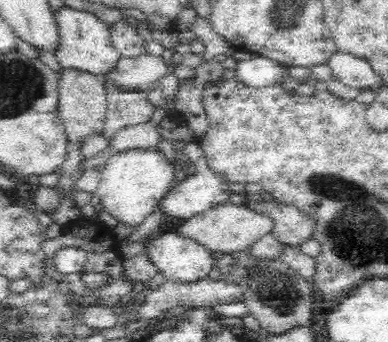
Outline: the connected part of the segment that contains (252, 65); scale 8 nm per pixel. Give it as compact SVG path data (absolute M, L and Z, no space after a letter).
M266 56L238 57L236 77L248 87L264 88L278 86L288 67L270 60Z

